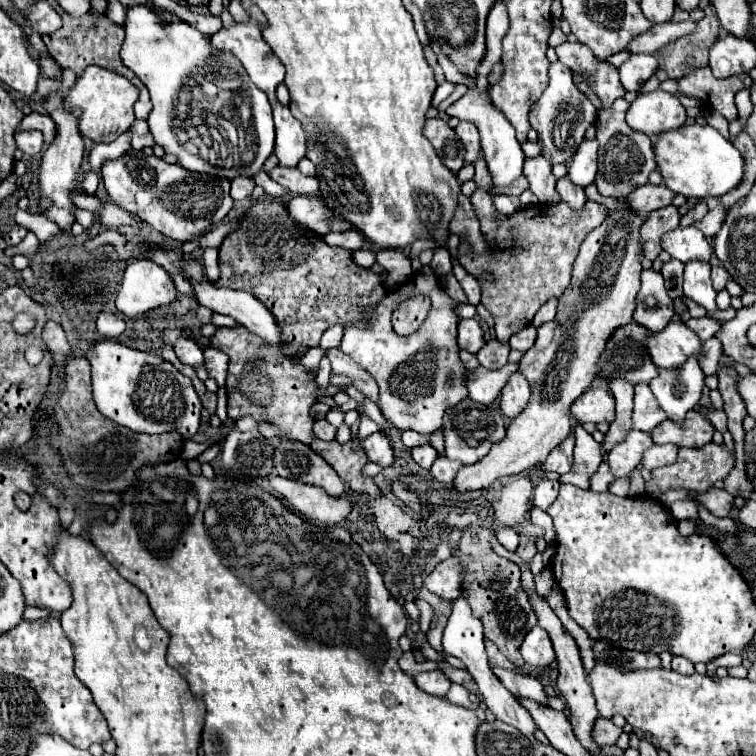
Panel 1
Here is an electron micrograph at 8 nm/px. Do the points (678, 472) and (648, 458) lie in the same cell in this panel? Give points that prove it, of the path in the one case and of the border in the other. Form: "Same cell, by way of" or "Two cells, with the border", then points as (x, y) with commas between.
Two cells, with the border (652, 472), (652, 470), (655, 470), (656, 468), (666, 467), (667, 465), (672, 465), (673, 463), (676, 463), (678, 457), (678, 450), (680, 448)

